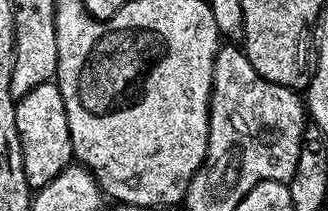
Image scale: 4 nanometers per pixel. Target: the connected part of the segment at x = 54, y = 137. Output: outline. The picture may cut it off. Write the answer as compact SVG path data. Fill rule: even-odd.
M55 82L39 84L30 90L30 94L16 101L18 118L18 138L22 142L22 166L26 170L26 182L29 188L45 188L62 170L73 163L70 126L66 122L66 102L62 102L60 88Z

